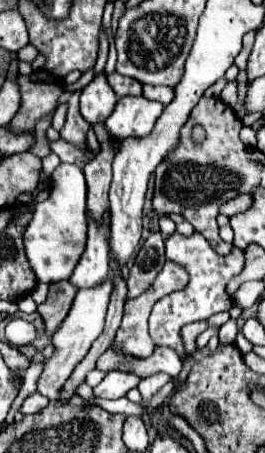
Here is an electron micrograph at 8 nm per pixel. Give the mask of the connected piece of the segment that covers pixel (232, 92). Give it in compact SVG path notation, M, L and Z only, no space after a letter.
M235 80L229 82L229 84L223 88L221 100L223 100L225 104L229 104L229 106L235 106L235 102L237 102L237 84L235 84Z

